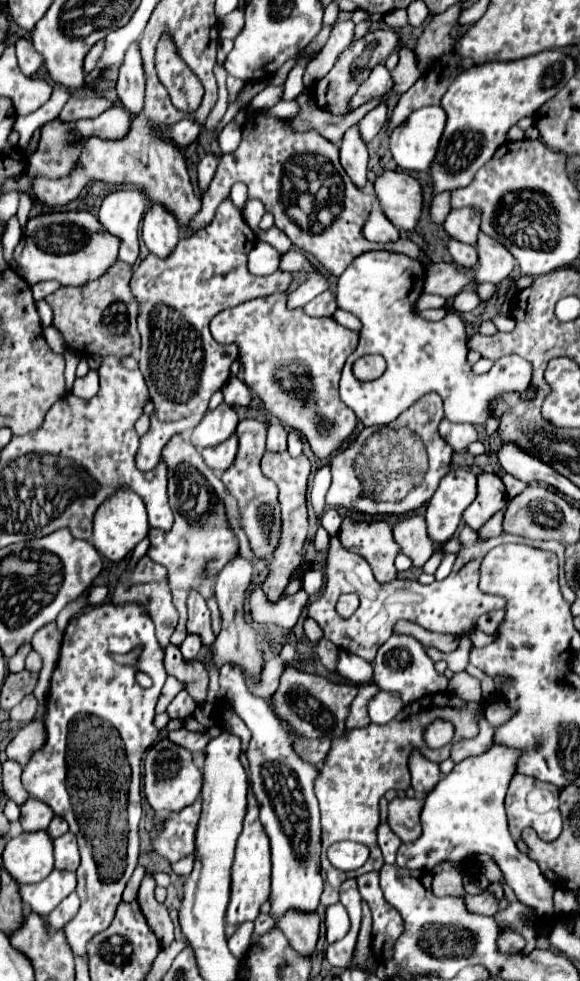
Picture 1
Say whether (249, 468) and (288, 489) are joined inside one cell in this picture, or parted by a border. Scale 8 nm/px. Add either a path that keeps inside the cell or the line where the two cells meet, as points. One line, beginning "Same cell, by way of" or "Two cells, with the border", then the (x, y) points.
Two cells, with the border (266, 452), (261, 459), (260, 468), (263, 475), (274, 481), (275, 485), (277, 485), (281, 510), (281, 534), (279, 535), (277, 548), (269, 558)

